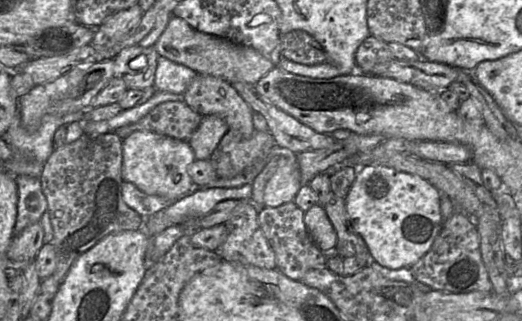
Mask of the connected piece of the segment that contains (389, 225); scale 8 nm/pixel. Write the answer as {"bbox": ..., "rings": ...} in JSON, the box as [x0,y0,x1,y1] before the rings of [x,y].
{"bbox":[345,165,443,269],"rings":[[[364,165],[357,170],[345,198],[346,211],[353,229],[363,238],[377,263],[390,269],[411,267],[428,252],[443,226],[441,192],[418,175],[386,165]]]}

